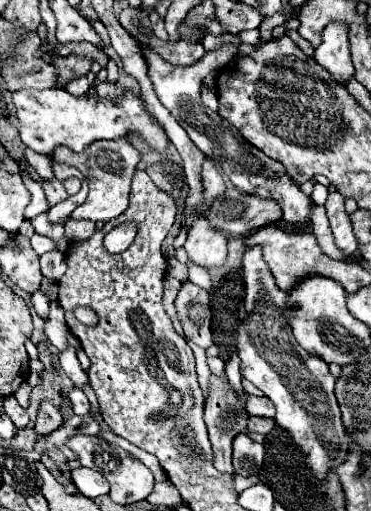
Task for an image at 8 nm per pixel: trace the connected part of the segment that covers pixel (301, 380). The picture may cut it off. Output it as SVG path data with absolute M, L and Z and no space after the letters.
M262 247L246 249L242 257L242 277L244 277L244 289L246 289L244 303L248 311L246 321L242 321L238 327L238 339L236 339L238 357L242 359L242 377L254 383L268 399L272 399L272 403L276 405L276 423L284 427L292 435L294 443L308 455L308 467L312 469L314 477L324 479L326 473L330 469L336 469L346 459L346 453L348 453L348 435L344 431L340 407L334 395L336 377L332 377L324 359L304 351L304 347L296 343L292 335L292 327L288 325L288 317L286 317L288 293L276 287L274 275L262 259Z

